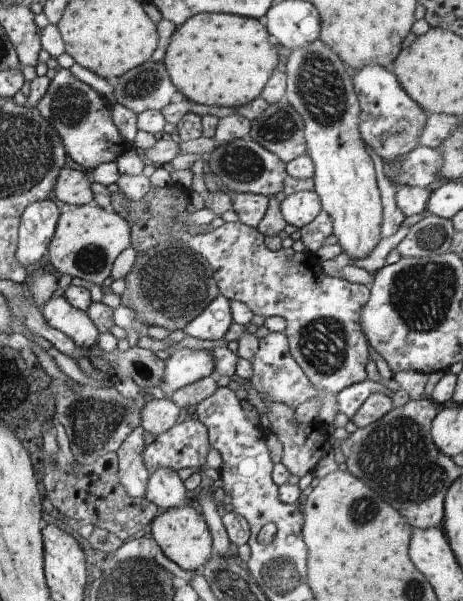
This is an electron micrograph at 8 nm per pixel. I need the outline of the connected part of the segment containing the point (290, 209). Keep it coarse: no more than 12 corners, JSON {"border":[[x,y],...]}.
{"border":[[315,191],[294,192],[281,202],[282,217],[298,229],[324,210]]}

